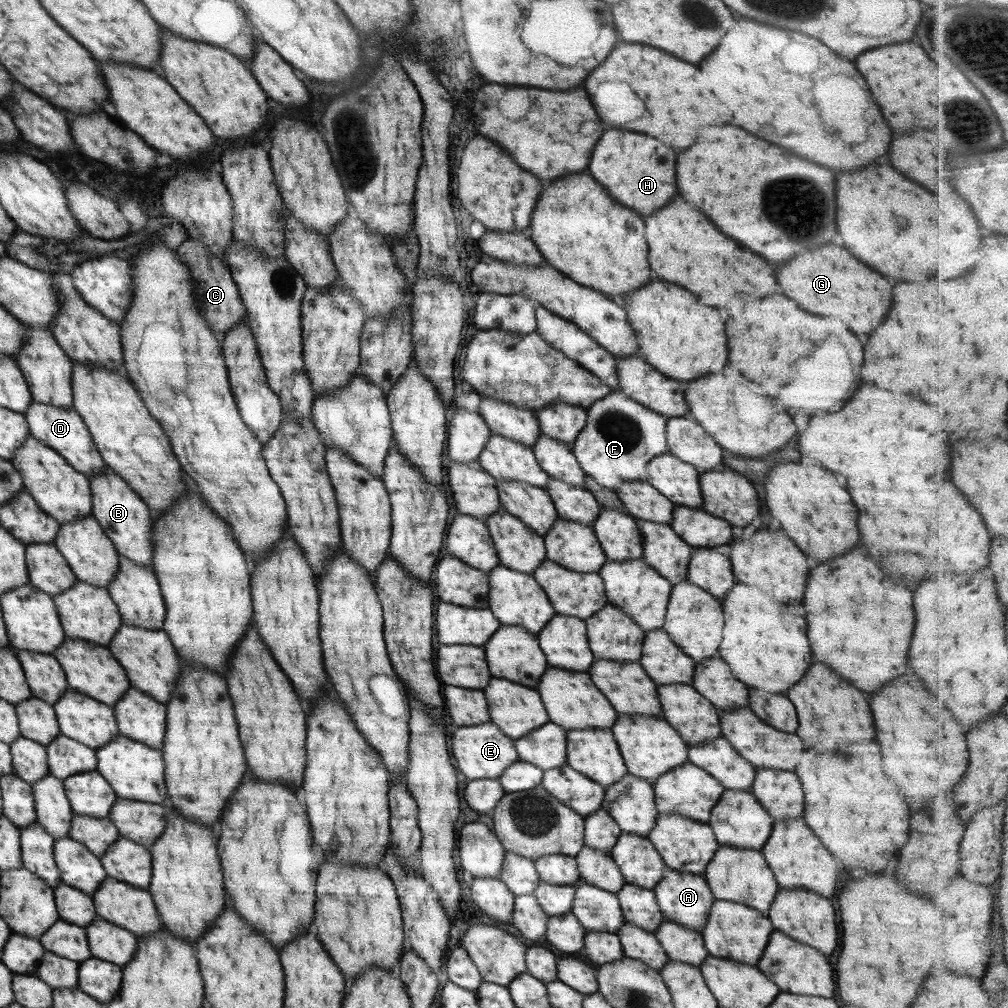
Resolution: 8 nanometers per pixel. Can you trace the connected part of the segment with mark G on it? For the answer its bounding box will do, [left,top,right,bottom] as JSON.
[777,244,891,334]

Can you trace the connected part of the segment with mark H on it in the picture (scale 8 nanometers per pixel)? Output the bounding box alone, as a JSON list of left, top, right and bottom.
[589,130,675,214]

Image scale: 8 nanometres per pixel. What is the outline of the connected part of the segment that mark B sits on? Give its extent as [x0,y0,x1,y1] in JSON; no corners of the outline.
[87,468,151,569]

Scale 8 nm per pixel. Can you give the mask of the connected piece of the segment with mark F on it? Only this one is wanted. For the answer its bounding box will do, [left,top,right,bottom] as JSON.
[570,391,667,492]

